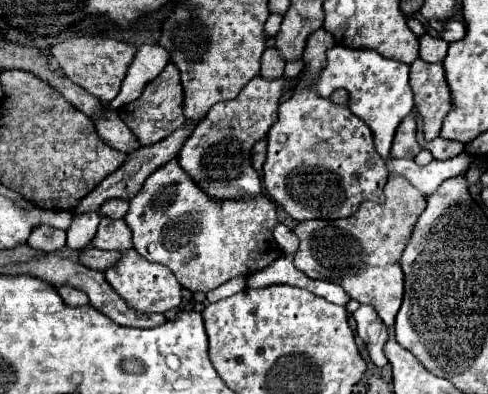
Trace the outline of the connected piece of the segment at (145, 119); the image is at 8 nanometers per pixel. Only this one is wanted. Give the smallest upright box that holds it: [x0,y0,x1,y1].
[118,63,186,145]

